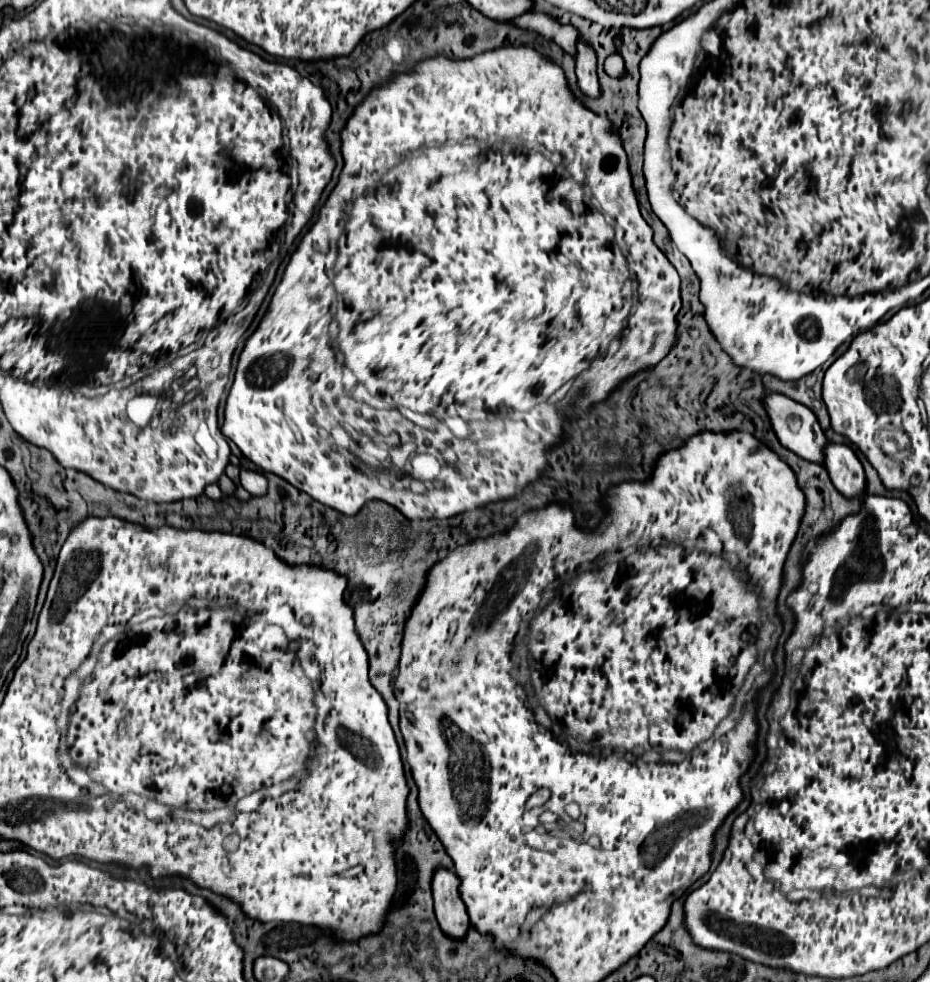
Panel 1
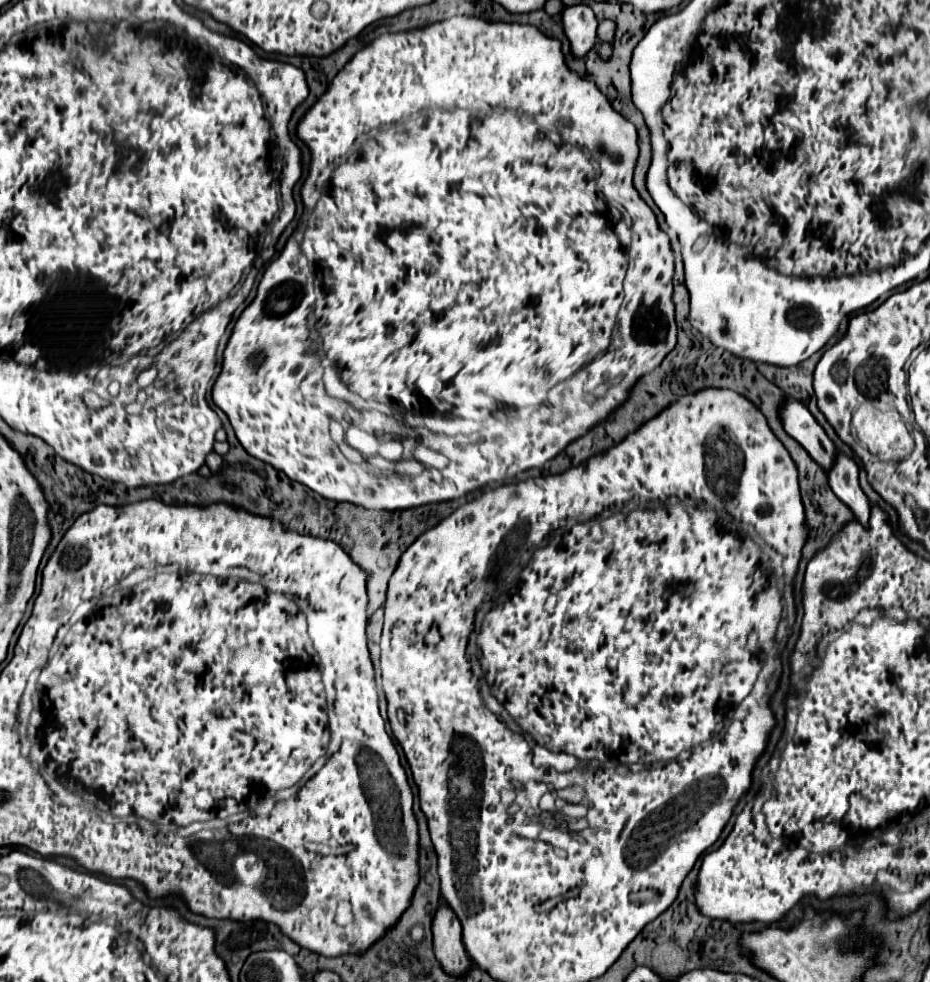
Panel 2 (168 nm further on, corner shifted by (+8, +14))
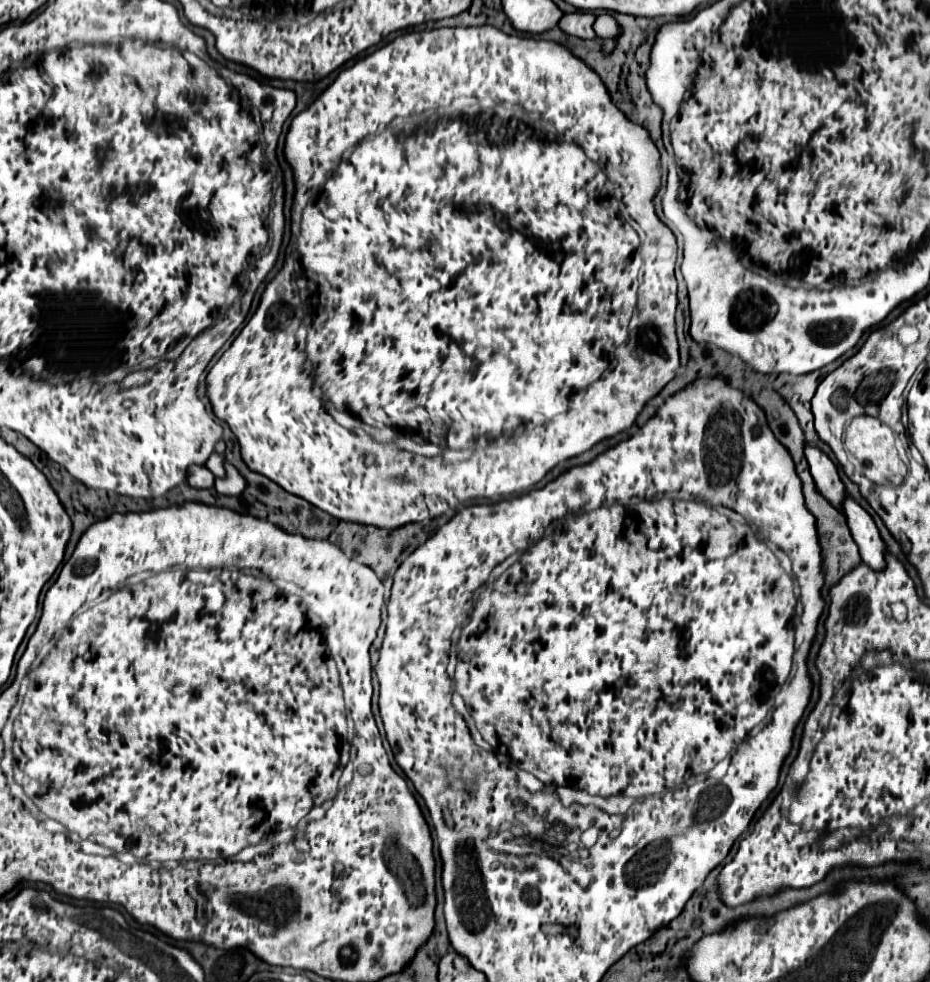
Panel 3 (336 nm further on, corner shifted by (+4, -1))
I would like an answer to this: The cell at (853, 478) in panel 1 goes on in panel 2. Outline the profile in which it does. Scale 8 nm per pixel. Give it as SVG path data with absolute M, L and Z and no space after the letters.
M839 454L835 460L835 466L829 470L829 486L835 492L835 496L851 508L855 514L855 520L867 528L869 524L869 512L871 502L867 500L865 492L859 486L859 468L857 464L847 458L845 454Z

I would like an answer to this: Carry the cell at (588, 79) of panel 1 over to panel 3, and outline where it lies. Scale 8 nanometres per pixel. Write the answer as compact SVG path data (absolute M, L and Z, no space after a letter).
M569 13L569 15L561 17L559 27L567 35L573 35L573 37L579 37L579 39L597 39L597 33L593 29L595 19L597 17L591 15L591 13Z

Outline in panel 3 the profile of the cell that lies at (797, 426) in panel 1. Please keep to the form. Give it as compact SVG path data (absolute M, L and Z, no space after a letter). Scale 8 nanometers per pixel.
M805 445L805 457L807 457L807 463L809 463L817 489L831 505L835 505L839 509L843 503L843 497L845 497L845 485L839 477L837 465L815 445Z

